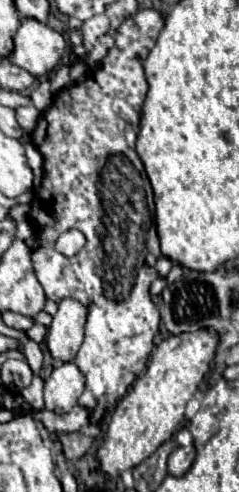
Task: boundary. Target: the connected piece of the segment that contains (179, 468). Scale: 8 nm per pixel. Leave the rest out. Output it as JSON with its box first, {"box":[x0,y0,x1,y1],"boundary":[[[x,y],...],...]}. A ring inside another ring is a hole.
{"box":[168,444,196,476],"boundary":[[[190,444],[190,446],[178,446],[178,448],[170,454],[170,458],[168,458],[168,472],[170,472],[172,476],[182,476],[184,472],[188,472],[188,468],[190,468],[192,462],[194,462],[194,458],[196,458],[196,448],[194,448],[194,444]]]}

